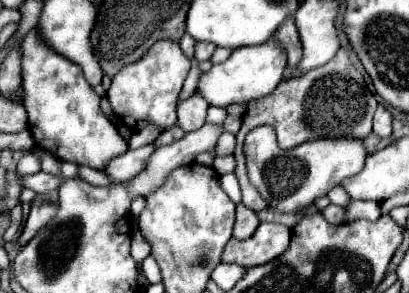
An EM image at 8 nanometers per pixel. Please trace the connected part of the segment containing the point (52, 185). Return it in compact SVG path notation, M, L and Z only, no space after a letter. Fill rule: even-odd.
M38 172L32 176L18 176L18 182L20 182L20 188L30 188L36 194L44 194L44 192L56 190L60 186L60 178L46 174L46 172Z

